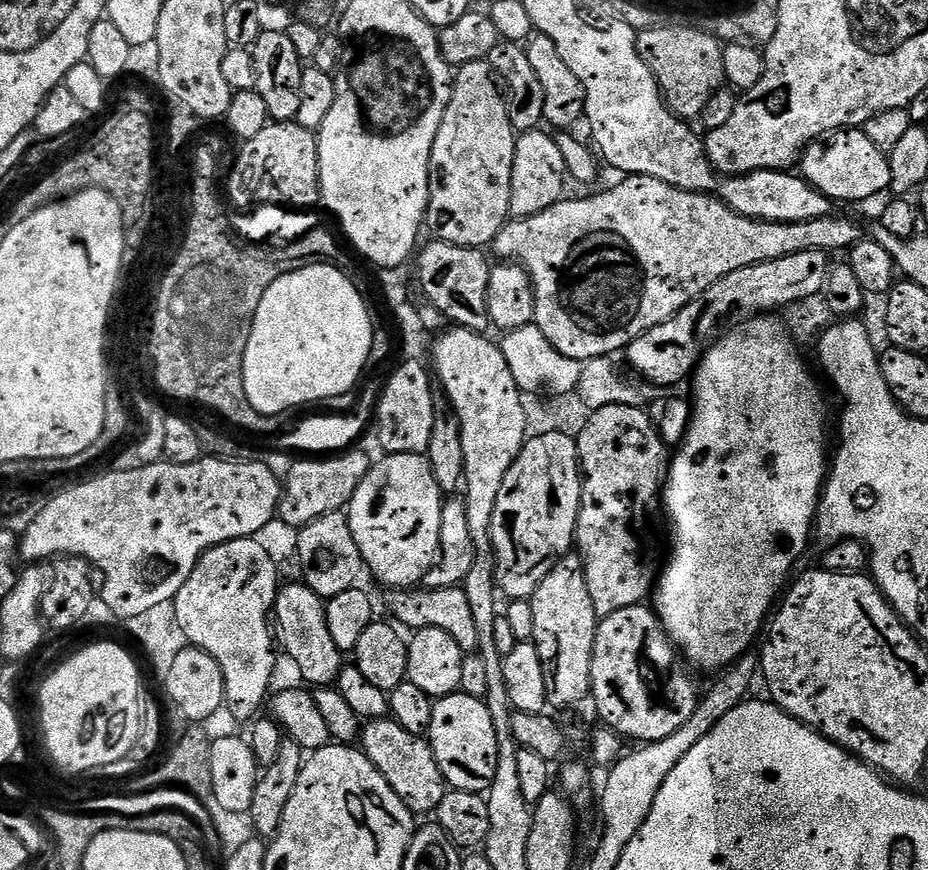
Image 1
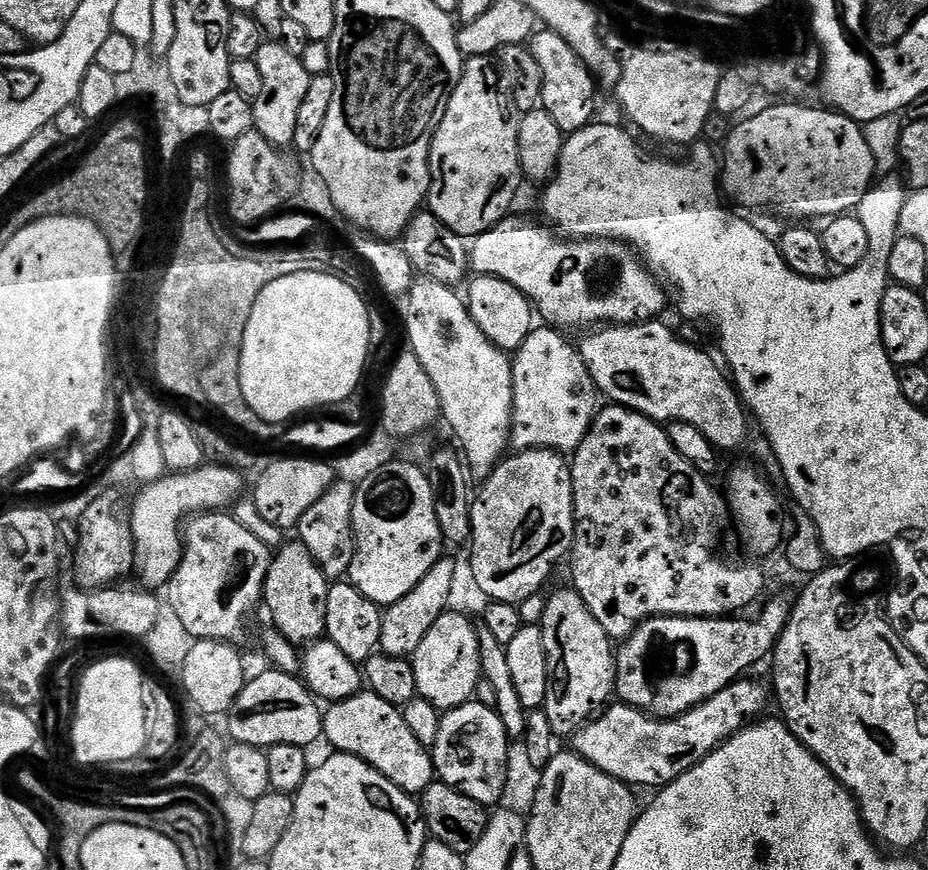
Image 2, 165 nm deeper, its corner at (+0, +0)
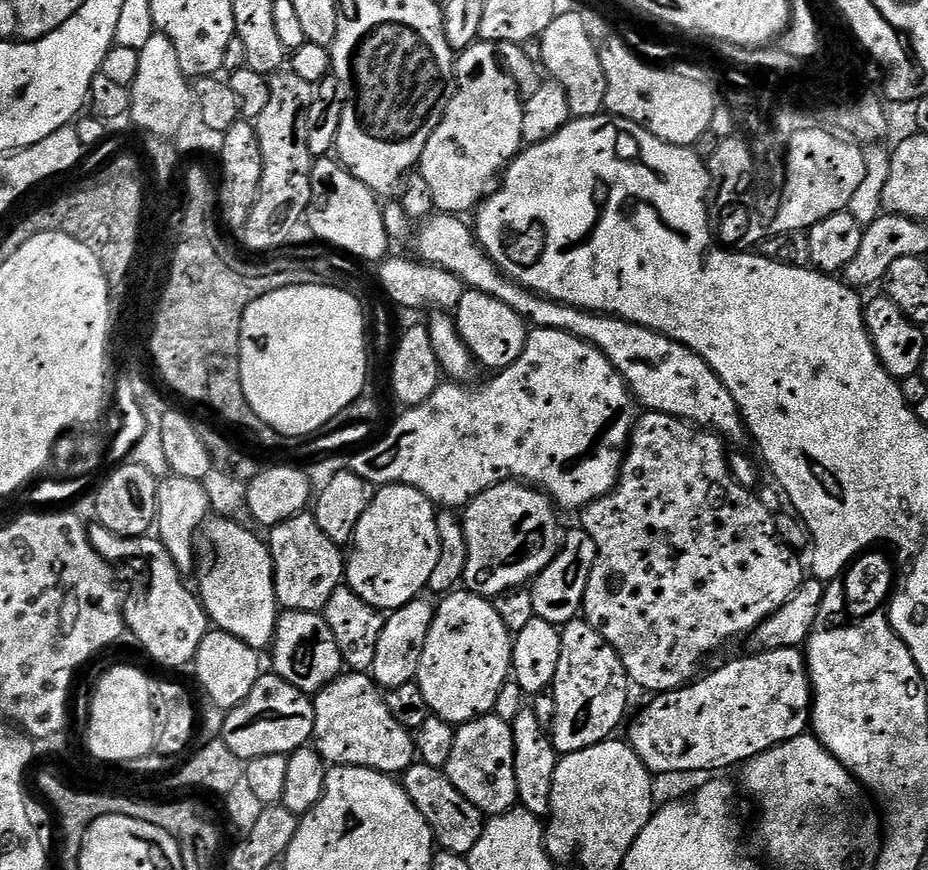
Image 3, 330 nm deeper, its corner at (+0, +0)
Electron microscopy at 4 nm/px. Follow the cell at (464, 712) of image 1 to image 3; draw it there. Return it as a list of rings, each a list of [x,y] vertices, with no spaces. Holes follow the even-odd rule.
[[[489,714],[459,725],[446,771],[450,782],[454,782],[454,786],[458,786],[458,790],[466,794],[485,817],[491,818],[517,807],[511,723]]]

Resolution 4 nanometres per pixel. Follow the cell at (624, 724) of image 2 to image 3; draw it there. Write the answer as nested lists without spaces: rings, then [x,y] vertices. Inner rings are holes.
[[[783,648],[769,652],[756,650],[751,654],[753,656],[744,656],[714,669],[709,676],[701,675],[683,688],[653,695],[649,699],[652,701],[636,717],[631,717],[626,740],[649,772],[657,777],[672,776],[675,772],[720,774],[723,768],[732,768],[735,764],[743,766],[763,752],[809,731],[812,686],[808,683],[805,653],[800,648]]]

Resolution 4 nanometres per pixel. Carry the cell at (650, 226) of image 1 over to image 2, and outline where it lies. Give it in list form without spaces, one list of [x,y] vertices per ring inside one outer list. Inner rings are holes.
[[[512,214],[505,219],[499,220],[499,222],[494,225],[494,227],[492,227],[490,230],[486,230],[485,232],[483,232],[482,235],[475,237],[475,239],[471,241],[470,247],[468,249],[468,266],[469,269],[471,269],[471,271],[477,276],[493,276],[494,278],[502,278],[506,282],[510,282],[514,287],[519,290],[522,295],[524,295],[524,297],[526,297],[526,299],[529,300],[529,302],[532,304],[535,315],[539,317],[539,319],[541,316],[541,318],[544,319],[541,321],[543,321],[545,325],[551,326],[557,330],[569,330],[568,328],[584,328],[583,330],[592,330],[595,329],[597,326],[611,326],[614,324],[643,324],[649,320],[655,320],[661,315],[659,312],[662,311],[664,308],[664,296],[666,300],[665,289],[662,287],[660,281],[657,280],[656,277],[653,276],[652,273],[644,267],[644,261],[636,255],[635,251],[633,251],[633,249],[629,247],[629,245],[622,244],[619,240],[574,240],[571,238],[561,238],[559,235],[557,235],[555,231],[553,231],[551,227],[545,226],[543,223],[540,223],[541,225],[535,224],[535,222],[532,220],[523,220],[522,217],[516,215],[517,214]]]

